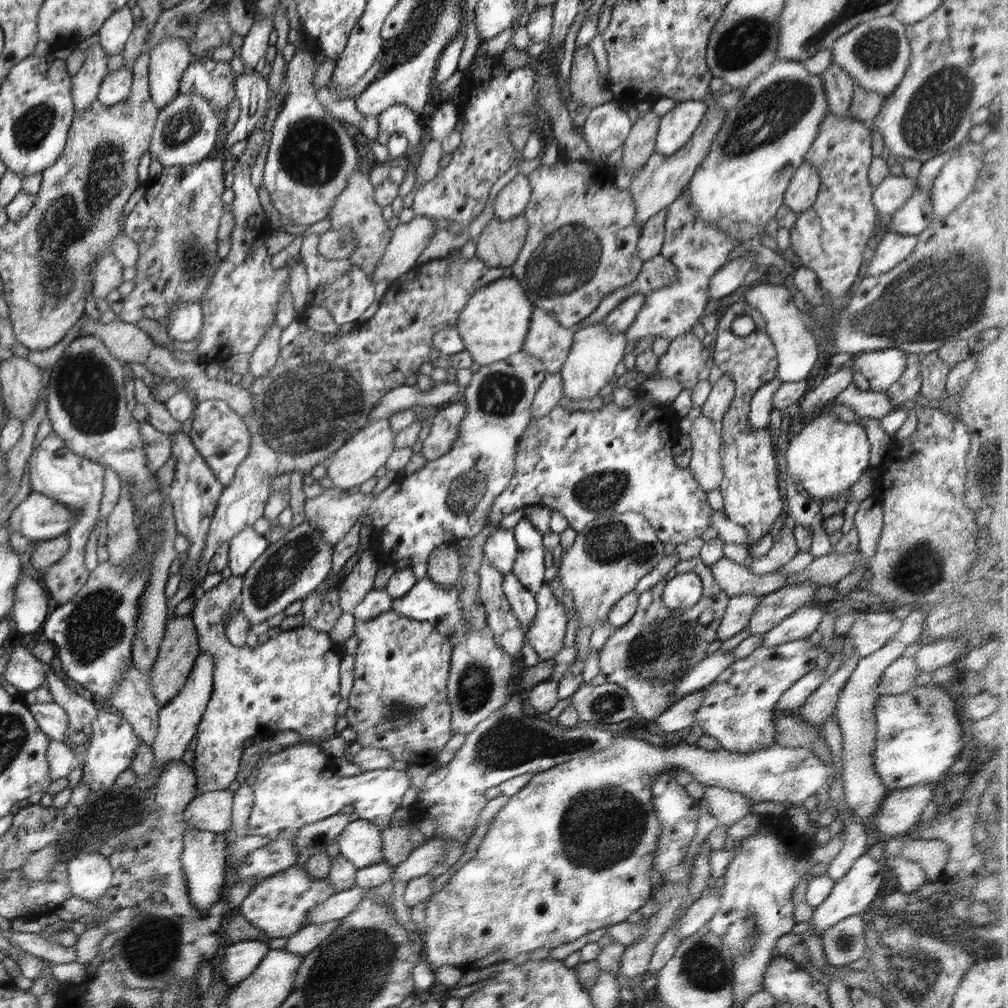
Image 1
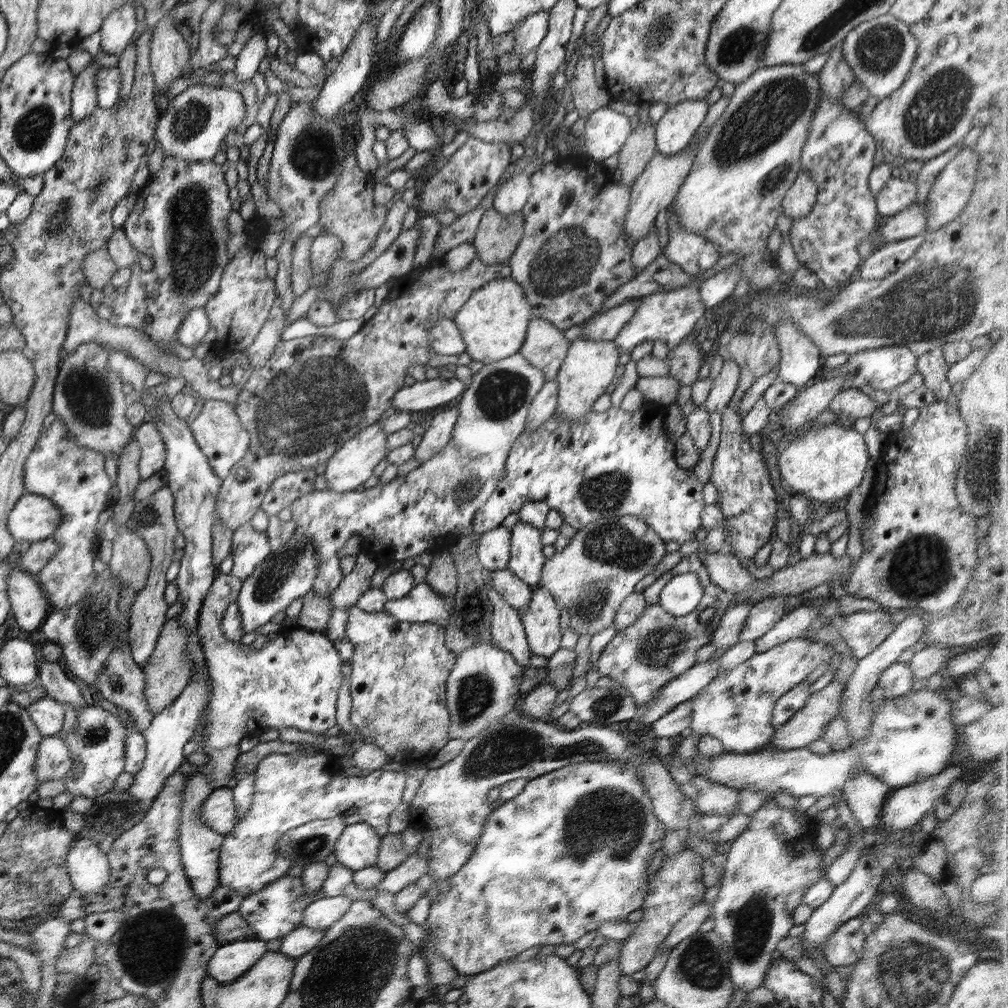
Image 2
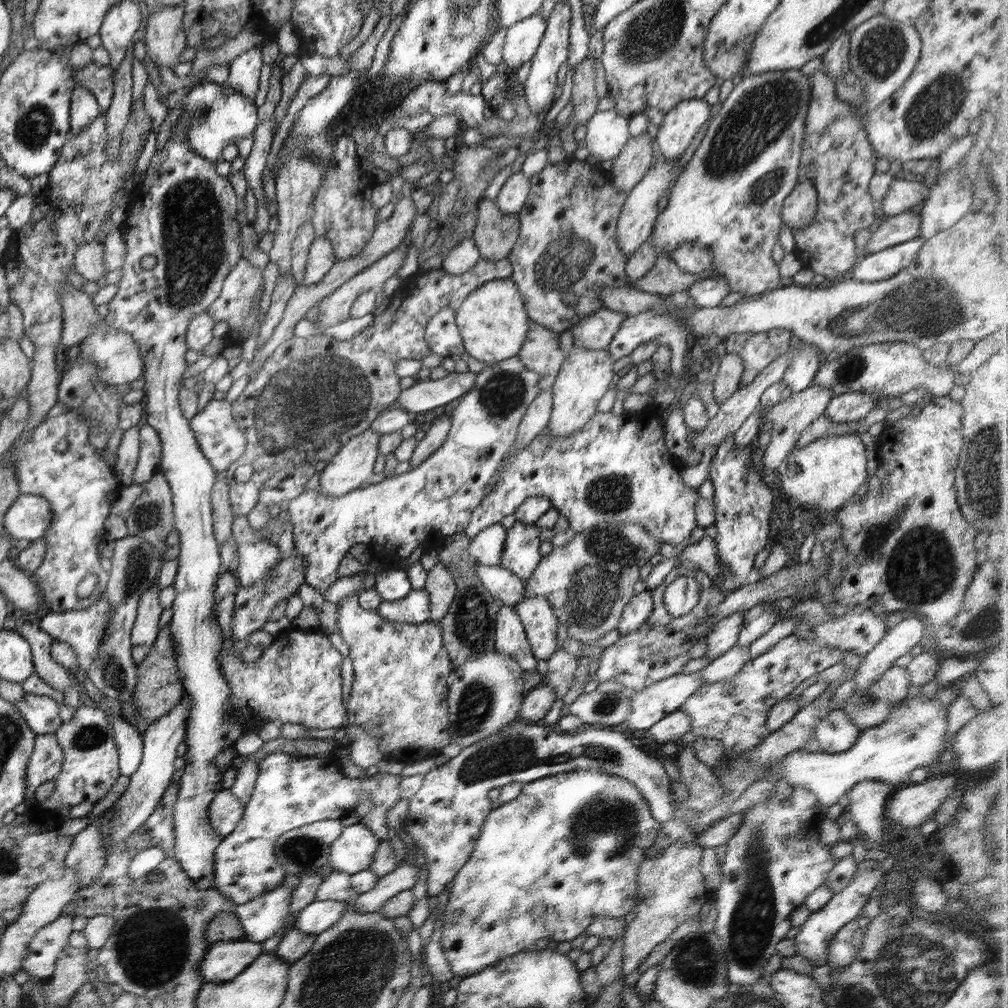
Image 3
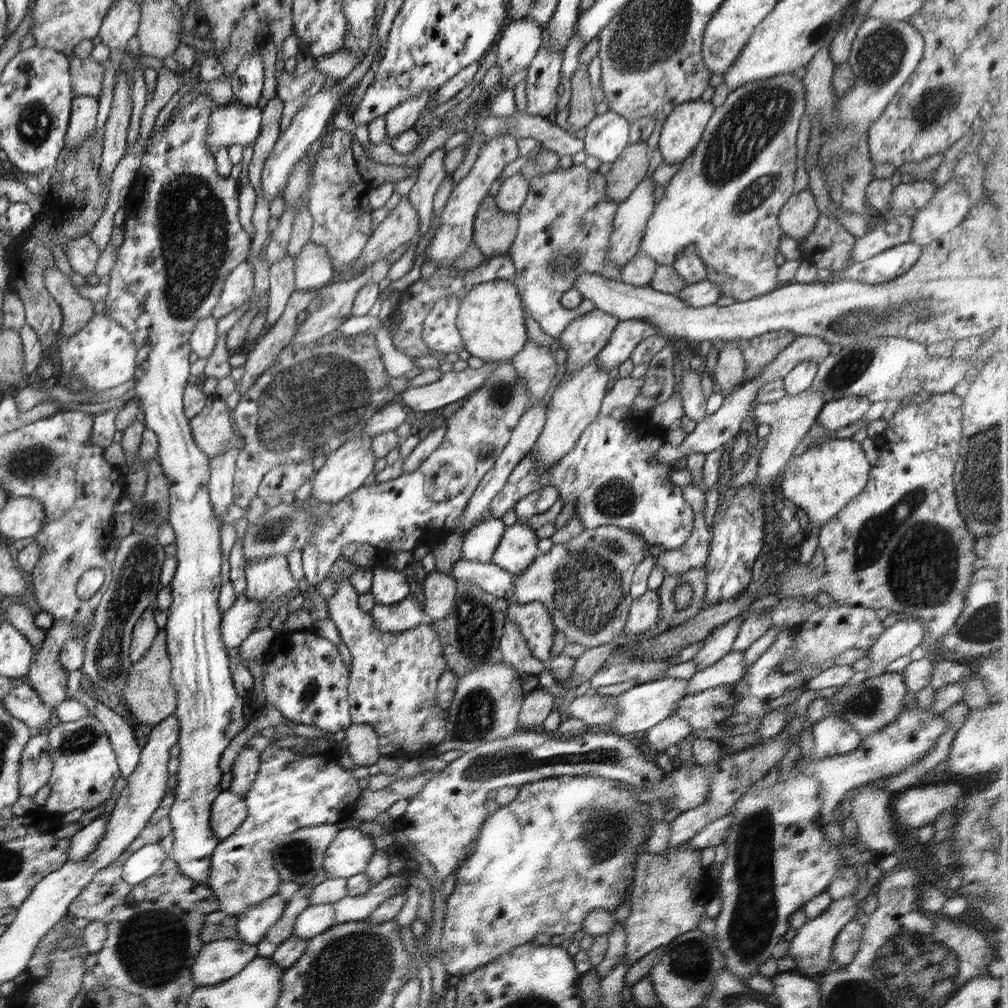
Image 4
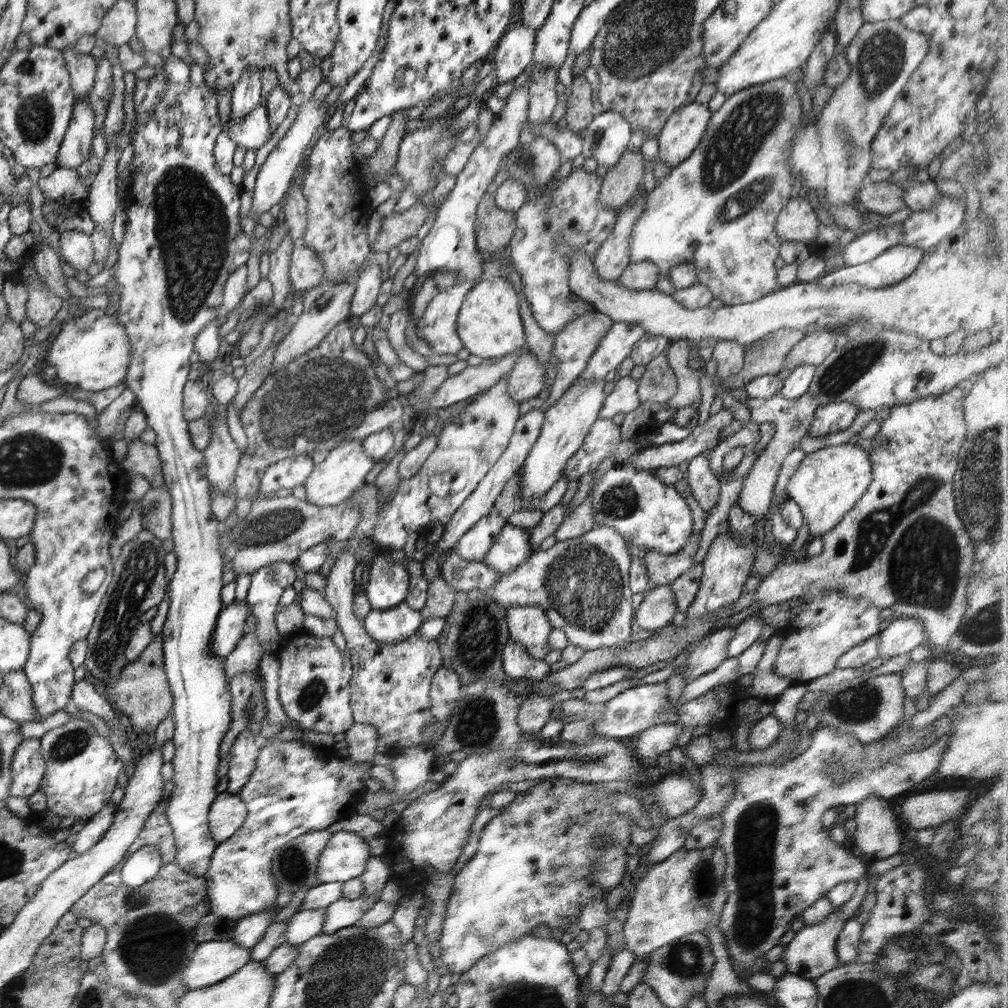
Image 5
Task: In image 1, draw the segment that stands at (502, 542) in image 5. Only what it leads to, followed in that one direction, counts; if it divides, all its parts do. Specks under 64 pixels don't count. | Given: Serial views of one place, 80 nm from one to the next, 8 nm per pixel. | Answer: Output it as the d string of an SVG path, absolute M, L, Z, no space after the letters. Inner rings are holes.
M522 518L513 527L513 535L518 552L511 573L530 593L538 594L547 584L545 574L549 572L544 565L543 534L528 519Z

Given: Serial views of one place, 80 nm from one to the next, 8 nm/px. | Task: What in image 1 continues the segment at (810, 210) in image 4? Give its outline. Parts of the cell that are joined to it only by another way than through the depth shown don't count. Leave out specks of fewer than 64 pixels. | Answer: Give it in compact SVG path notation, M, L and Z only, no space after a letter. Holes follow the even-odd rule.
M804 161L792 175L783 203L798 214L808 210L817 199L820 183L819 172Z

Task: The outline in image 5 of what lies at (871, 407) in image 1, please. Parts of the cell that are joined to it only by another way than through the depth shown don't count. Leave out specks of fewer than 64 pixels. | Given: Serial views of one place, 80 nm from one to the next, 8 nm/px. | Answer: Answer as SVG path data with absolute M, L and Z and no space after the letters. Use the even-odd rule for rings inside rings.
M836 401L820 405L810 423L809 435L812 438L818 438L846 430L860 412L861 408L850 401Z

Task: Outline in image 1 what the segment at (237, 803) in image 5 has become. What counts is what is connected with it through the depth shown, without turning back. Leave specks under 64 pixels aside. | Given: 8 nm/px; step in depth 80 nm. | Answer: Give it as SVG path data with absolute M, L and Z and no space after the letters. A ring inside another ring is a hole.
M229 789L200 793L196 796L185 810L183 828L194 825L194 831L207 831L224 834L232 826L233 792Z

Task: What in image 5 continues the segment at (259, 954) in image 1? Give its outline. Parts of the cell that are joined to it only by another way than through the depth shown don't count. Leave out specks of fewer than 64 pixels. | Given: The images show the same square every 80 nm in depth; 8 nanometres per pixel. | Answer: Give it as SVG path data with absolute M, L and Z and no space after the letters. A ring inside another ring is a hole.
M232 940L202 942L197 944L180 978L188 990L209 987L232 976L250 960L251 950Z

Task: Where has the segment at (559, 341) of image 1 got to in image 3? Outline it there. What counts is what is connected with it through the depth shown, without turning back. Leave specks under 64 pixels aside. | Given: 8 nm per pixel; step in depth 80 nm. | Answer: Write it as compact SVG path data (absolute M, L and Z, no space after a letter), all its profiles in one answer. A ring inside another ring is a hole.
M532 321L526 342L517 355L524 368L540 376L539 391L553 388L556 376L566 361L566 356L558 341L557 334Z

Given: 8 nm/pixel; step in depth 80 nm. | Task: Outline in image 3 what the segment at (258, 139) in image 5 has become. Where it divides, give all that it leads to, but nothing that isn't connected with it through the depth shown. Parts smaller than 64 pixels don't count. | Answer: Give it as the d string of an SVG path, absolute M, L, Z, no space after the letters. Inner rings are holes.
M208 81L197 83L186 94L182 105L184 105L184 112L178 117L177 124L172 126L171 134L179 132L179 128L185 122L189 122L185 136L189 148L194 154L210 162L220 159L222 150L233 144L234 138L248 137L258 124L258 108L254 102L230 86L223 89L219 84Z

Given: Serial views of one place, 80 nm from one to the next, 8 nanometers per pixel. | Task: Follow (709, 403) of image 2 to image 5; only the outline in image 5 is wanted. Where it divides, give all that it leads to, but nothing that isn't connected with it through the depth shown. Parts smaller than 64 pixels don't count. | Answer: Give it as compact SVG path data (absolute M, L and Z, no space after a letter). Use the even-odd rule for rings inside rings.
M720 340L713 349L713 360L718 363L716 376L727 379L736 376L742 371L746 346L737 341Z

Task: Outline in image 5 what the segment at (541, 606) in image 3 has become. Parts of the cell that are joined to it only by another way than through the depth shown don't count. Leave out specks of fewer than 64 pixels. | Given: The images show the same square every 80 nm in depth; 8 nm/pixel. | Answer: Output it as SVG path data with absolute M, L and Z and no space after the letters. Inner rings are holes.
M511 606L507 609L505 619L509 638L522 644L530 656L542 660L551 651L548 639L553 626L542 607Z

